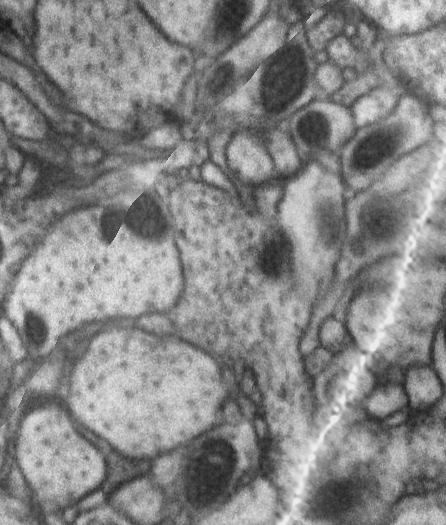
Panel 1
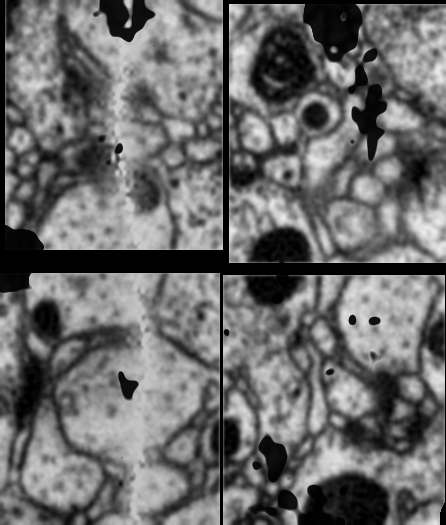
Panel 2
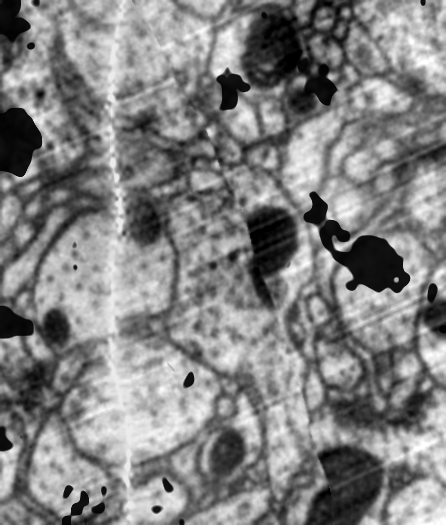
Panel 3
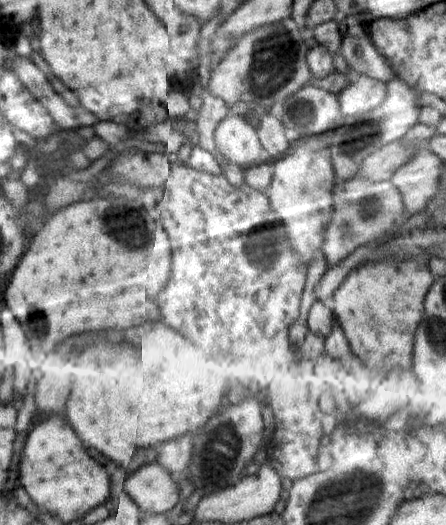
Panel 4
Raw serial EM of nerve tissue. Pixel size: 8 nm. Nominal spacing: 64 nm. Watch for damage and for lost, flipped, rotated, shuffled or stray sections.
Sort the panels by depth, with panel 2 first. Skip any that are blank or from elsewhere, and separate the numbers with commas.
2, 3, 4, 1

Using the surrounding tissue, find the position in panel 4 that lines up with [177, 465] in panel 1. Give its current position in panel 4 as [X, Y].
[183, 454]

